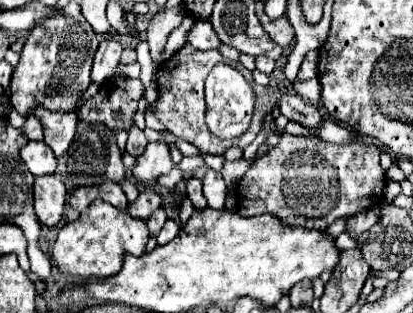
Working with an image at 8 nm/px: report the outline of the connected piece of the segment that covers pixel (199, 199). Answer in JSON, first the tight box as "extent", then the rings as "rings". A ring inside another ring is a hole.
{"extent":[187,177,207,211],"rings":[[[195,177],[187,179],[187,197],[189,197],[189,201],[193,203],[195,209],[203,211],[207,207],[207,199],[205,199],[205,195],[201,191],[201,181],[195,179]]]}

